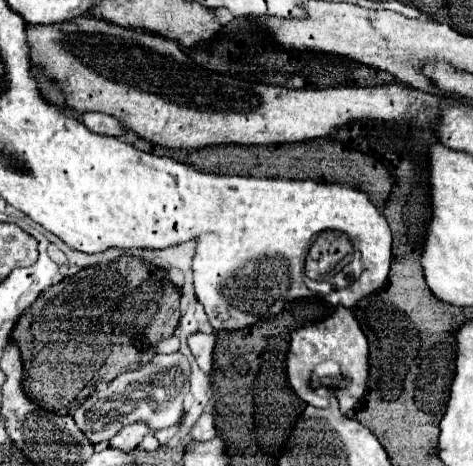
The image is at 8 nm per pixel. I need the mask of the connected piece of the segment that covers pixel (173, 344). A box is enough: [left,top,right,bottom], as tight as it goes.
[155,335,180,354]

